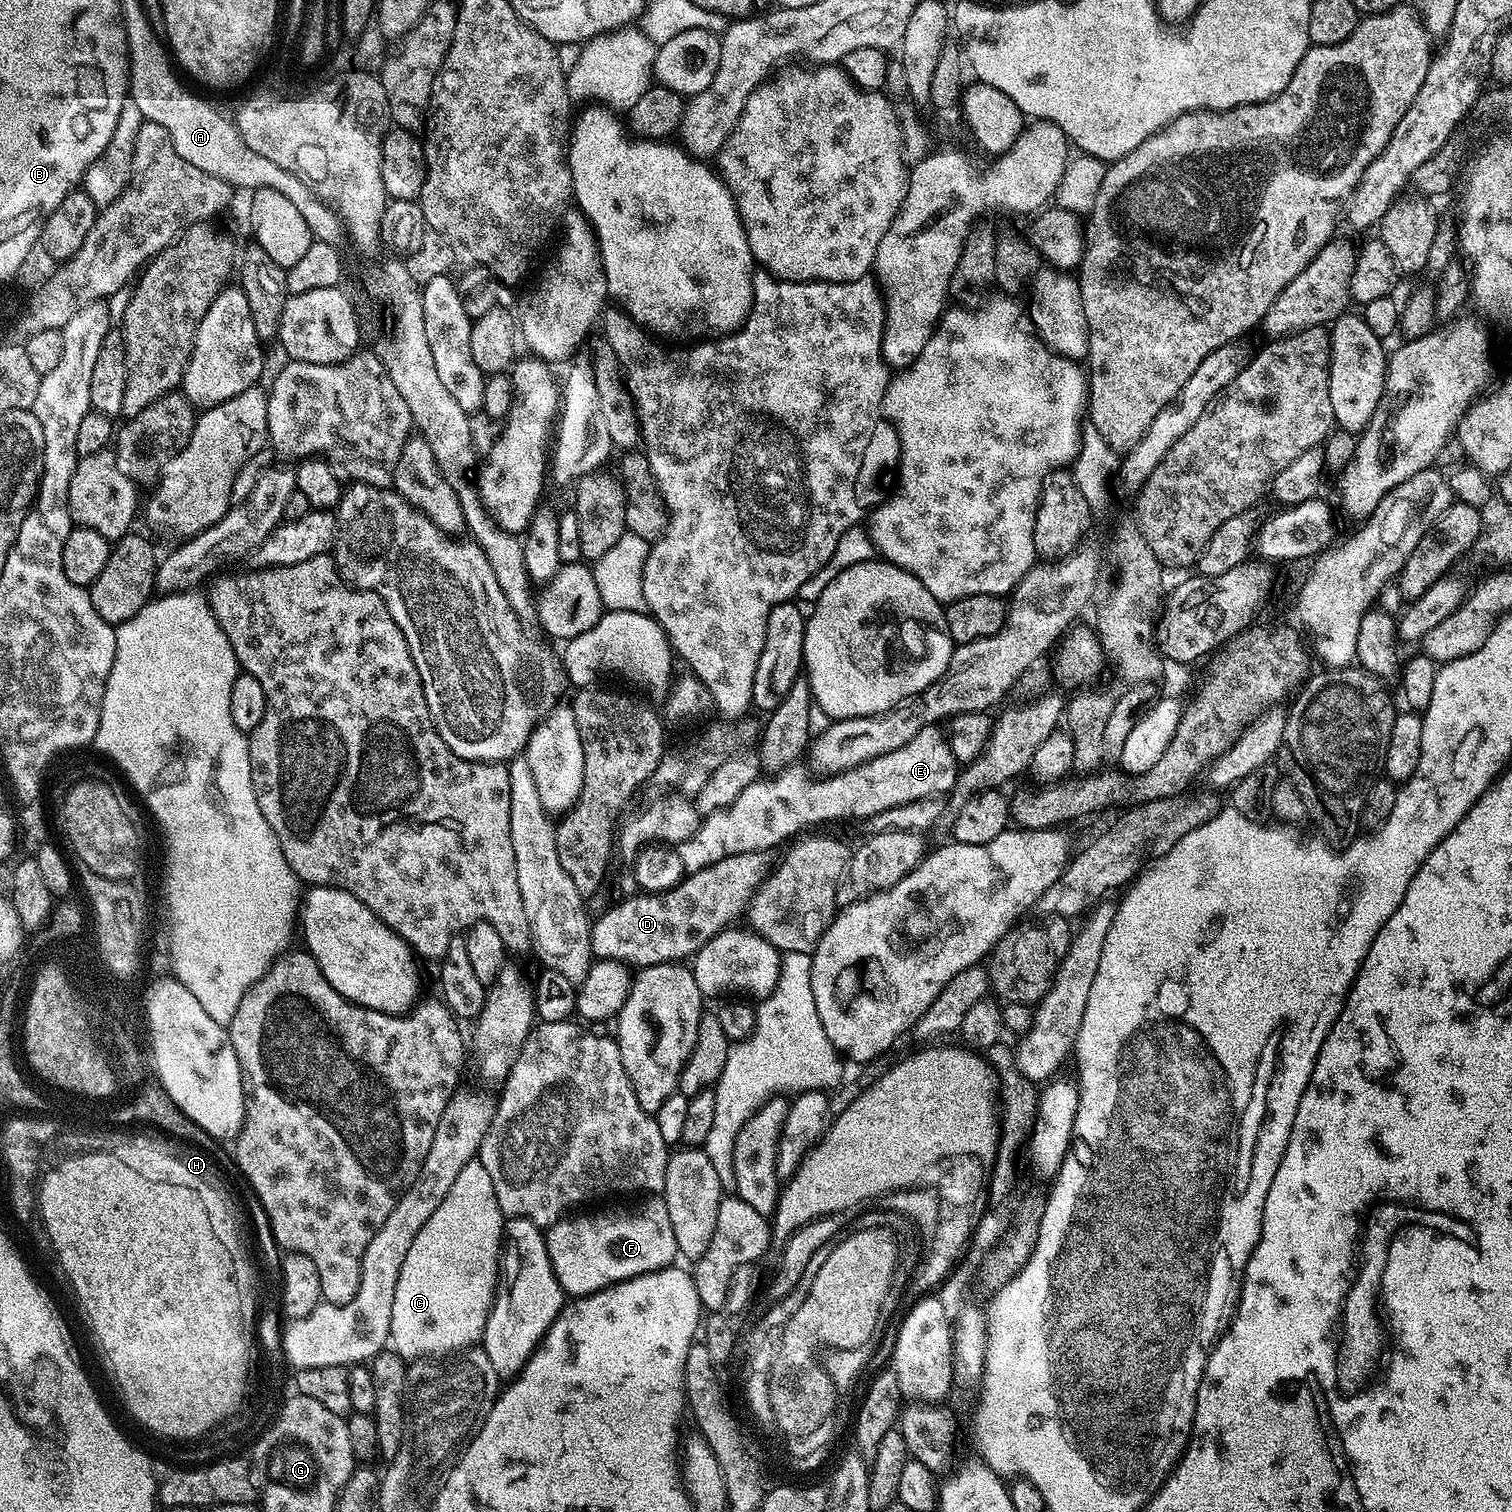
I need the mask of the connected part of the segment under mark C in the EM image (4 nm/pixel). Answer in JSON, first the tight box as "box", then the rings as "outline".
{"box":[388,1159,506,1362],"outline":[[[480,1159],[471,1160],[466,1162],[466,1166],[462,1166],[458,1178],[454,1178],[454,1186],[450,1186],[450,1192],[446,1194],[446,1198],[442,1198],[442,1204],[438,1206],[438,1210],[434,1210],[434,1214],[430,1214],[430,1219],[436,1220],[436,1264],[432,1264],[432,1260],[424,1260],[424,1264],[420,1264],[420,1252],[424,1252],[424,1248],[420,1248],[420,1240],[424,1240],[424,1232],[418,1230],[418,1236],[414,1238],[410,1250],[406,1253],[406,1260],[402,1262],[402,1270],[398,1274],[398,1286],[394,1286],[394,1308],[390,1310],[388,1338],[391,1351],[396,1351],[393,1353],[405,1362],[425,1357],[427,1354],[457,1352],[461,1348],[470,1348],[481,1343],[488,1311],[492,1305],[492,1297],[496,1295],[496,1277],[500,1271],[500,1254],[506,1217],[498,1206],[498,1198],[494,1194],[494,1182],[490,1182],[490,1174],[486,1174],[486,1166],[482,1166]]]}

